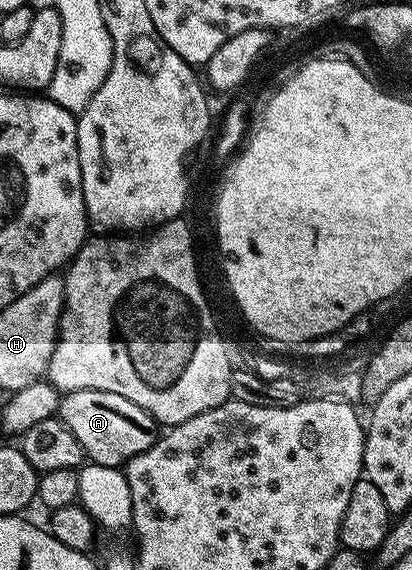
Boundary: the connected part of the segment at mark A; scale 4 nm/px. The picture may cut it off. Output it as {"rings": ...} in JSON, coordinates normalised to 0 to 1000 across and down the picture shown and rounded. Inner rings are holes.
{"rings":[[[175,686],[158,691],[141,705],[136,726],[143,739],[184,763],[201,796],[226,814],[272,819],[303,818],[330,798],[359,791],[386,770],[383,739],[350,714],[330,714],[320,700],[301,700],[301,693],[272,693],[272,686]]]}

